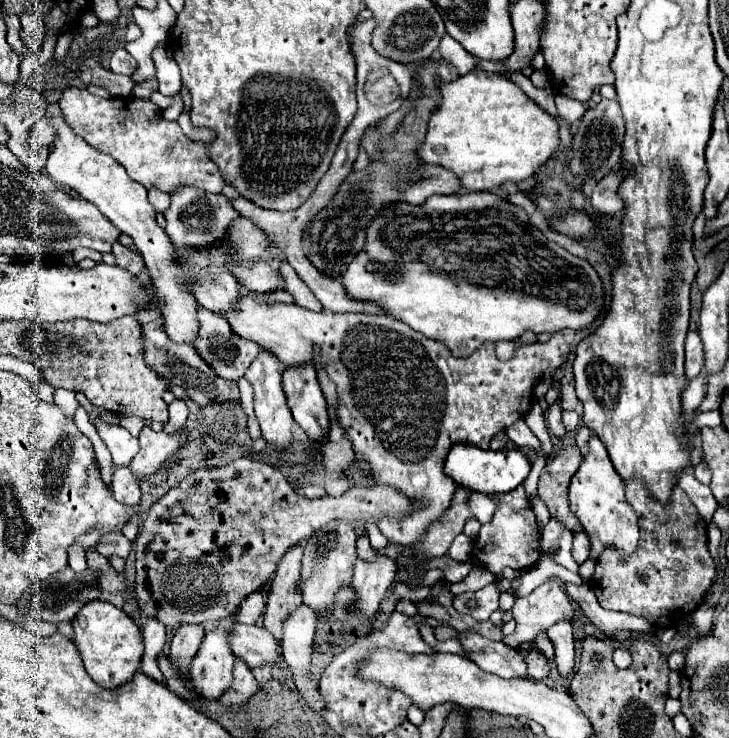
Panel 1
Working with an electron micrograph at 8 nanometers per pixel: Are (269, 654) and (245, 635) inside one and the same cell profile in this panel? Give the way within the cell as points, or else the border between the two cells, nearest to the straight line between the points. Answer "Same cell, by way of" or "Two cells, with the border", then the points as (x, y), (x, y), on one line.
Same cell, by way of (256, 641)

